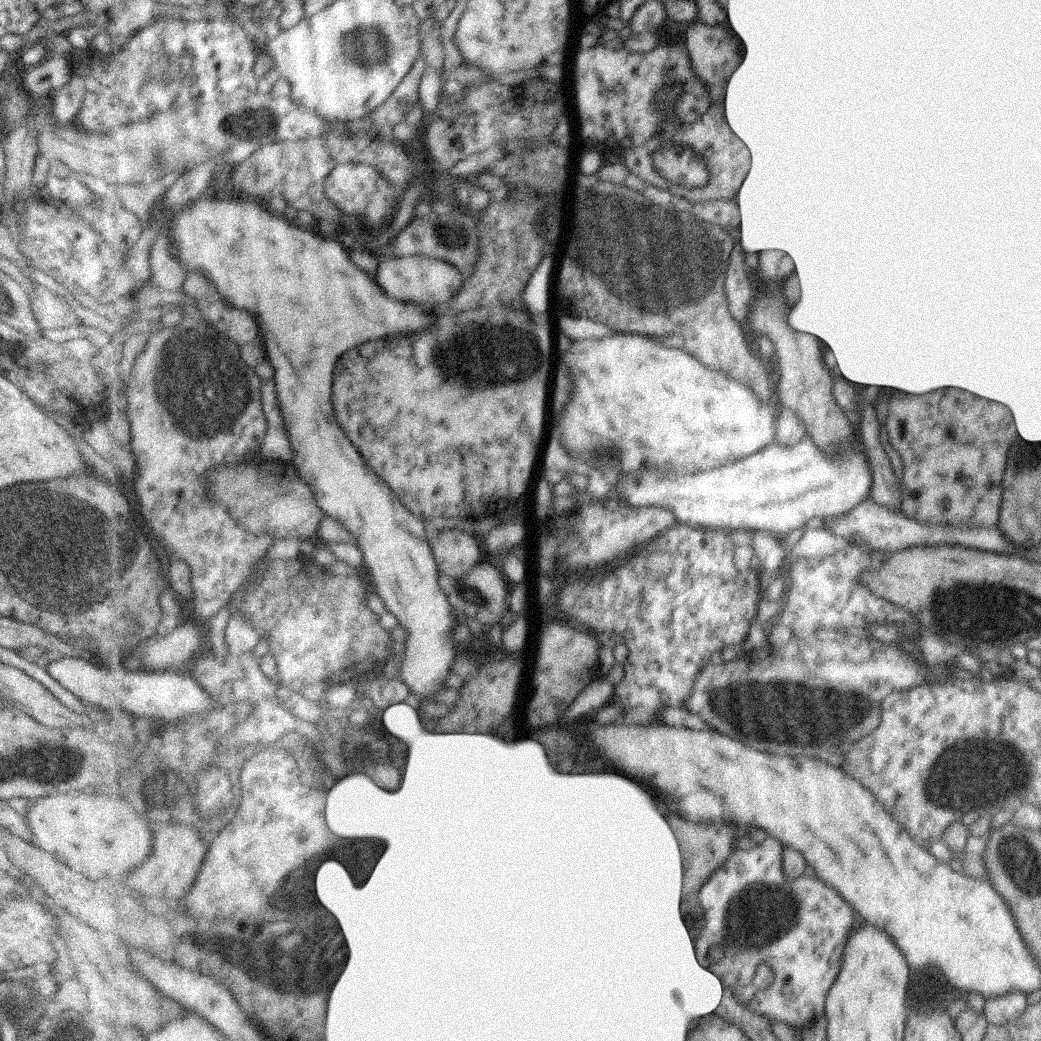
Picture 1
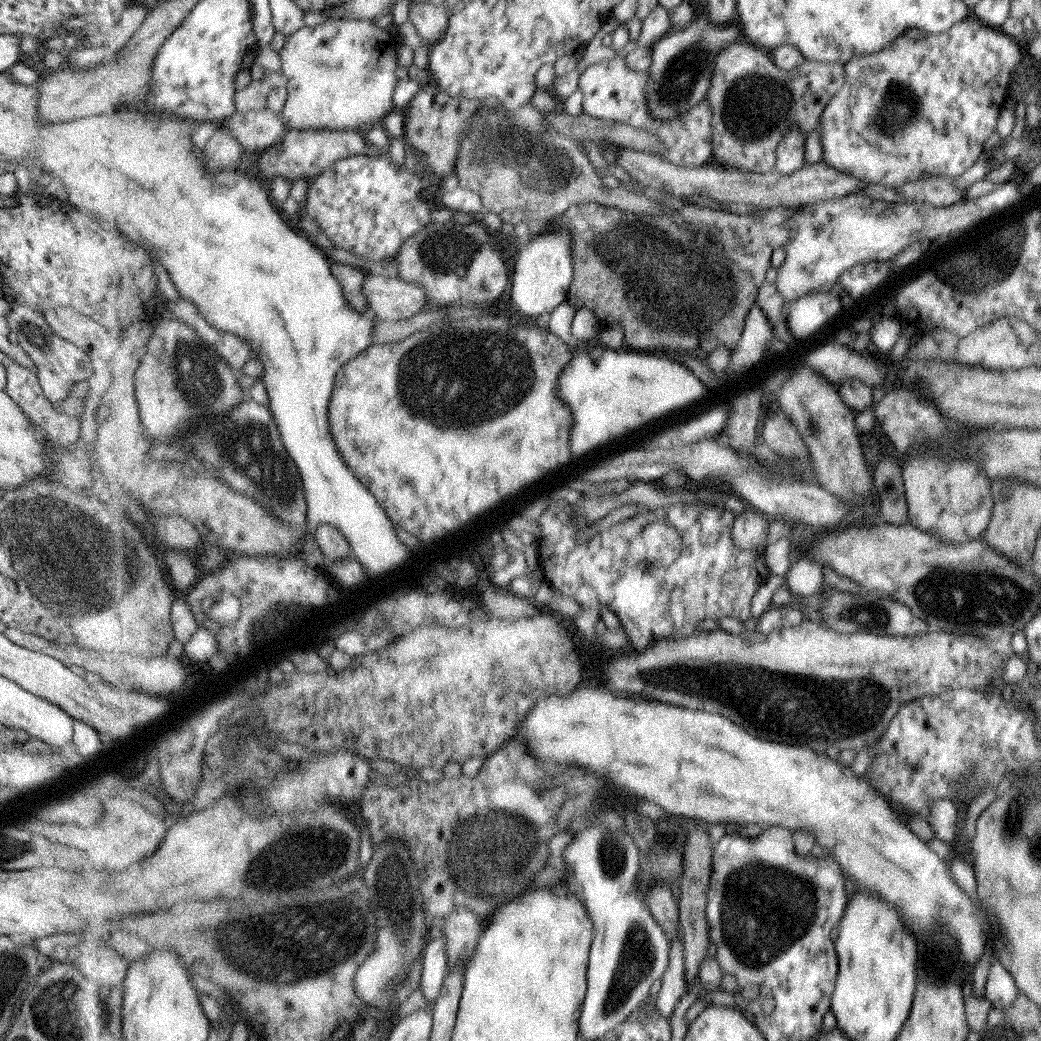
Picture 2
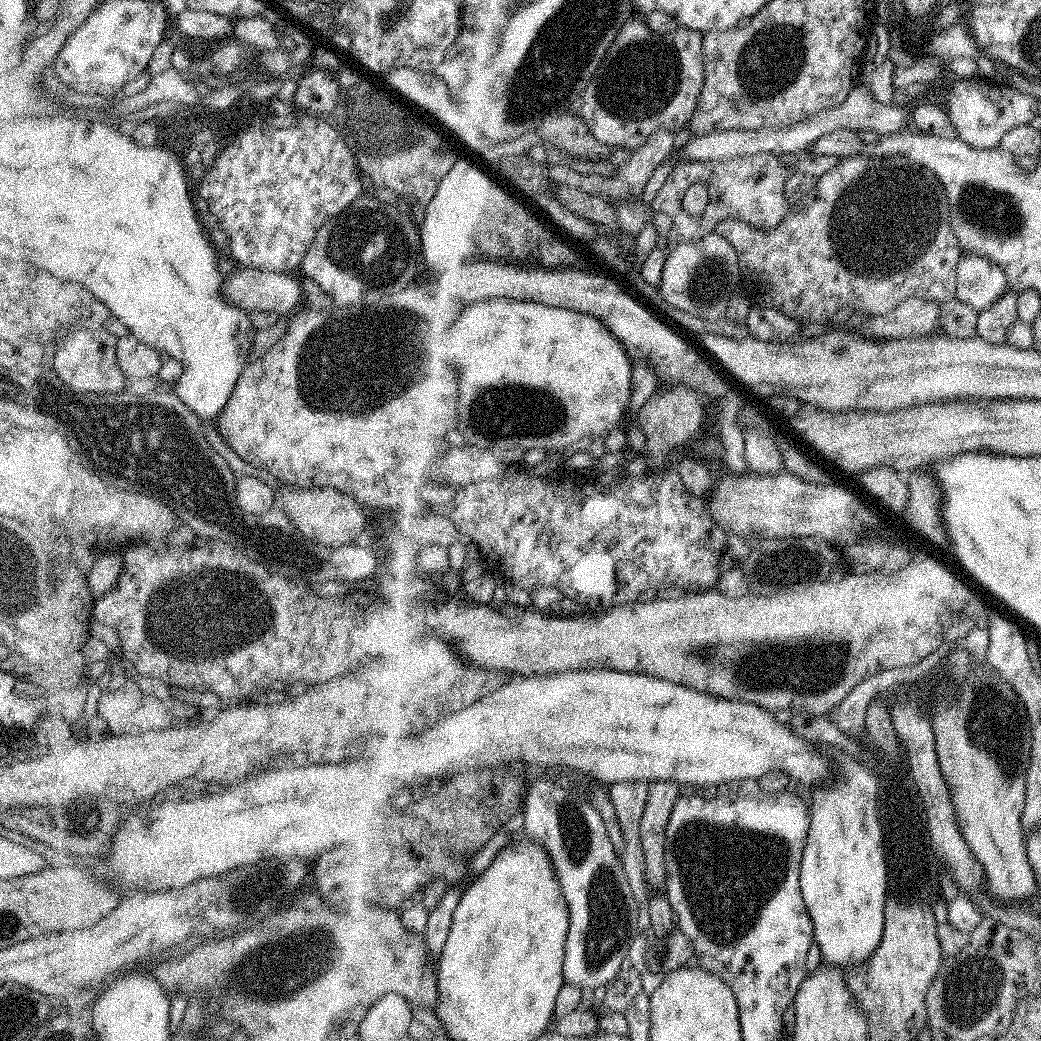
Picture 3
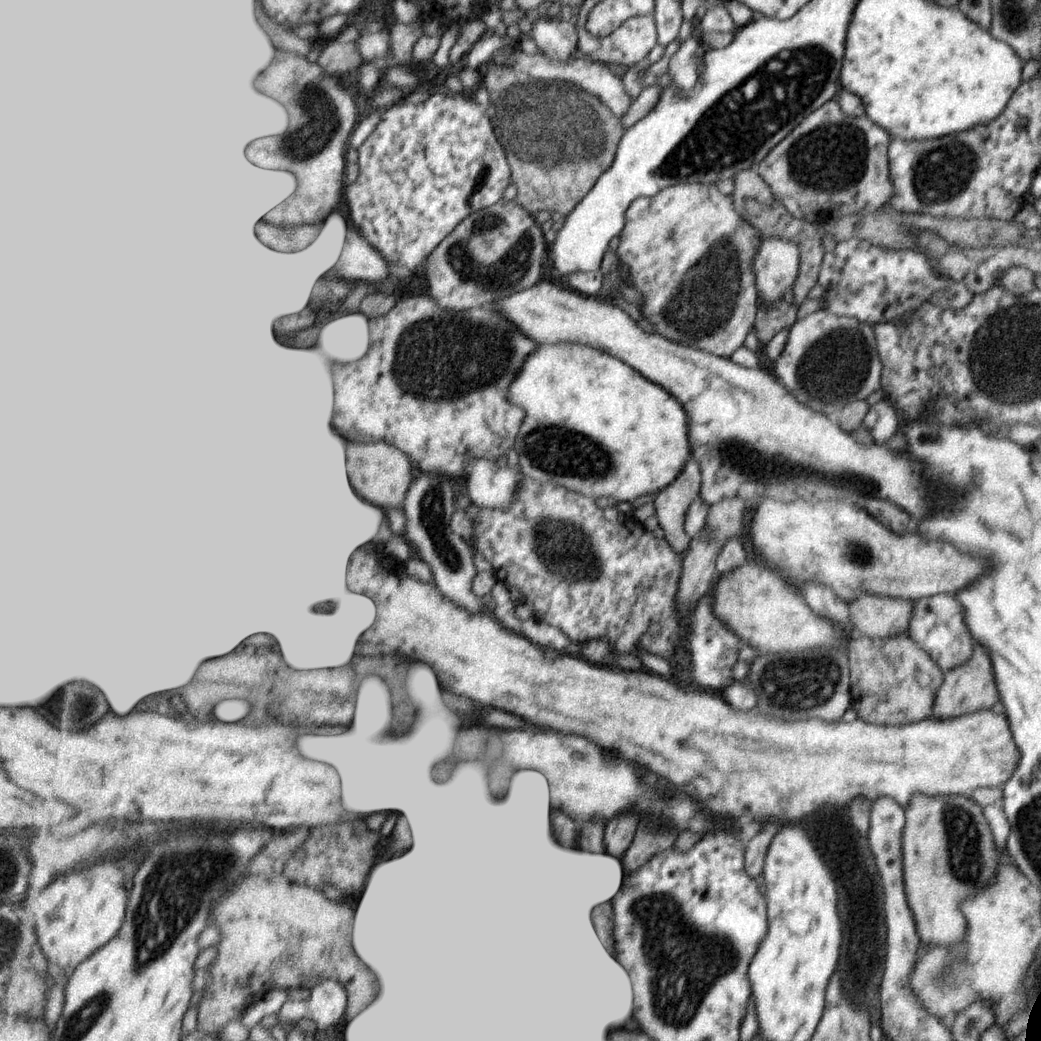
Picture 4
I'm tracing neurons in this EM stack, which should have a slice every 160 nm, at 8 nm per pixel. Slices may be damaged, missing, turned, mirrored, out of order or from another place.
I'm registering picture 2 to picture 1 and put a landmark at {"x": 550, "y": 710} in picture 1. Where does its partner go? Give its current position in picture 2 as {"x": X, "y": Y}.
{"x": 562, "y": 692}

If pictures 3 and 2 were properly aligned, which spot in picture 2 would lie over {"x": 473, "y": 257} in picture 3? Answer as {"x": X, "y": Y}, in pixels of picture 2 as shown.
{"x": 561, "y": 308}

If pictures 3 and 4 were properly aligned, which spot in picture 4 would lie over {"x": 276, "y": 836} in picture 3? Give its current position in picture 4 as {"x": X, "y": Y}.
{"x": 268, "y": 786}

